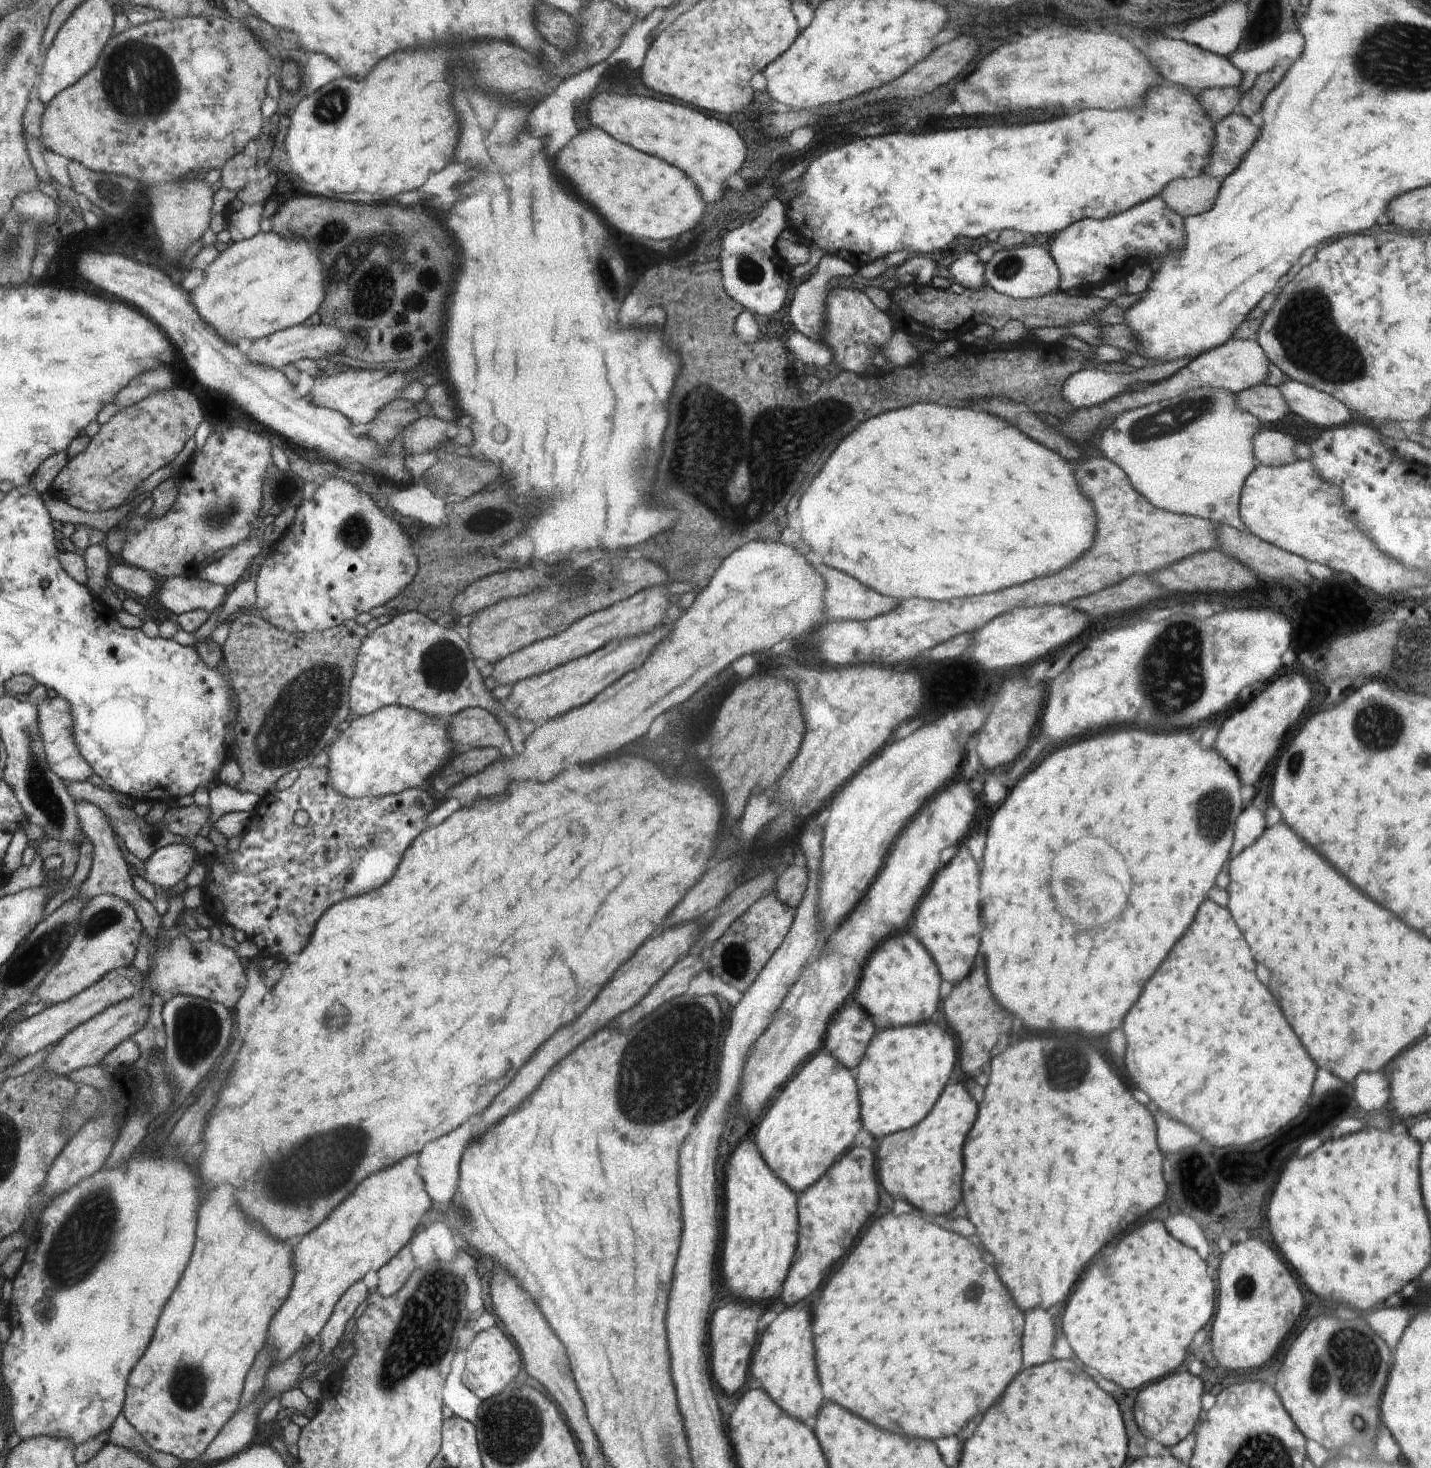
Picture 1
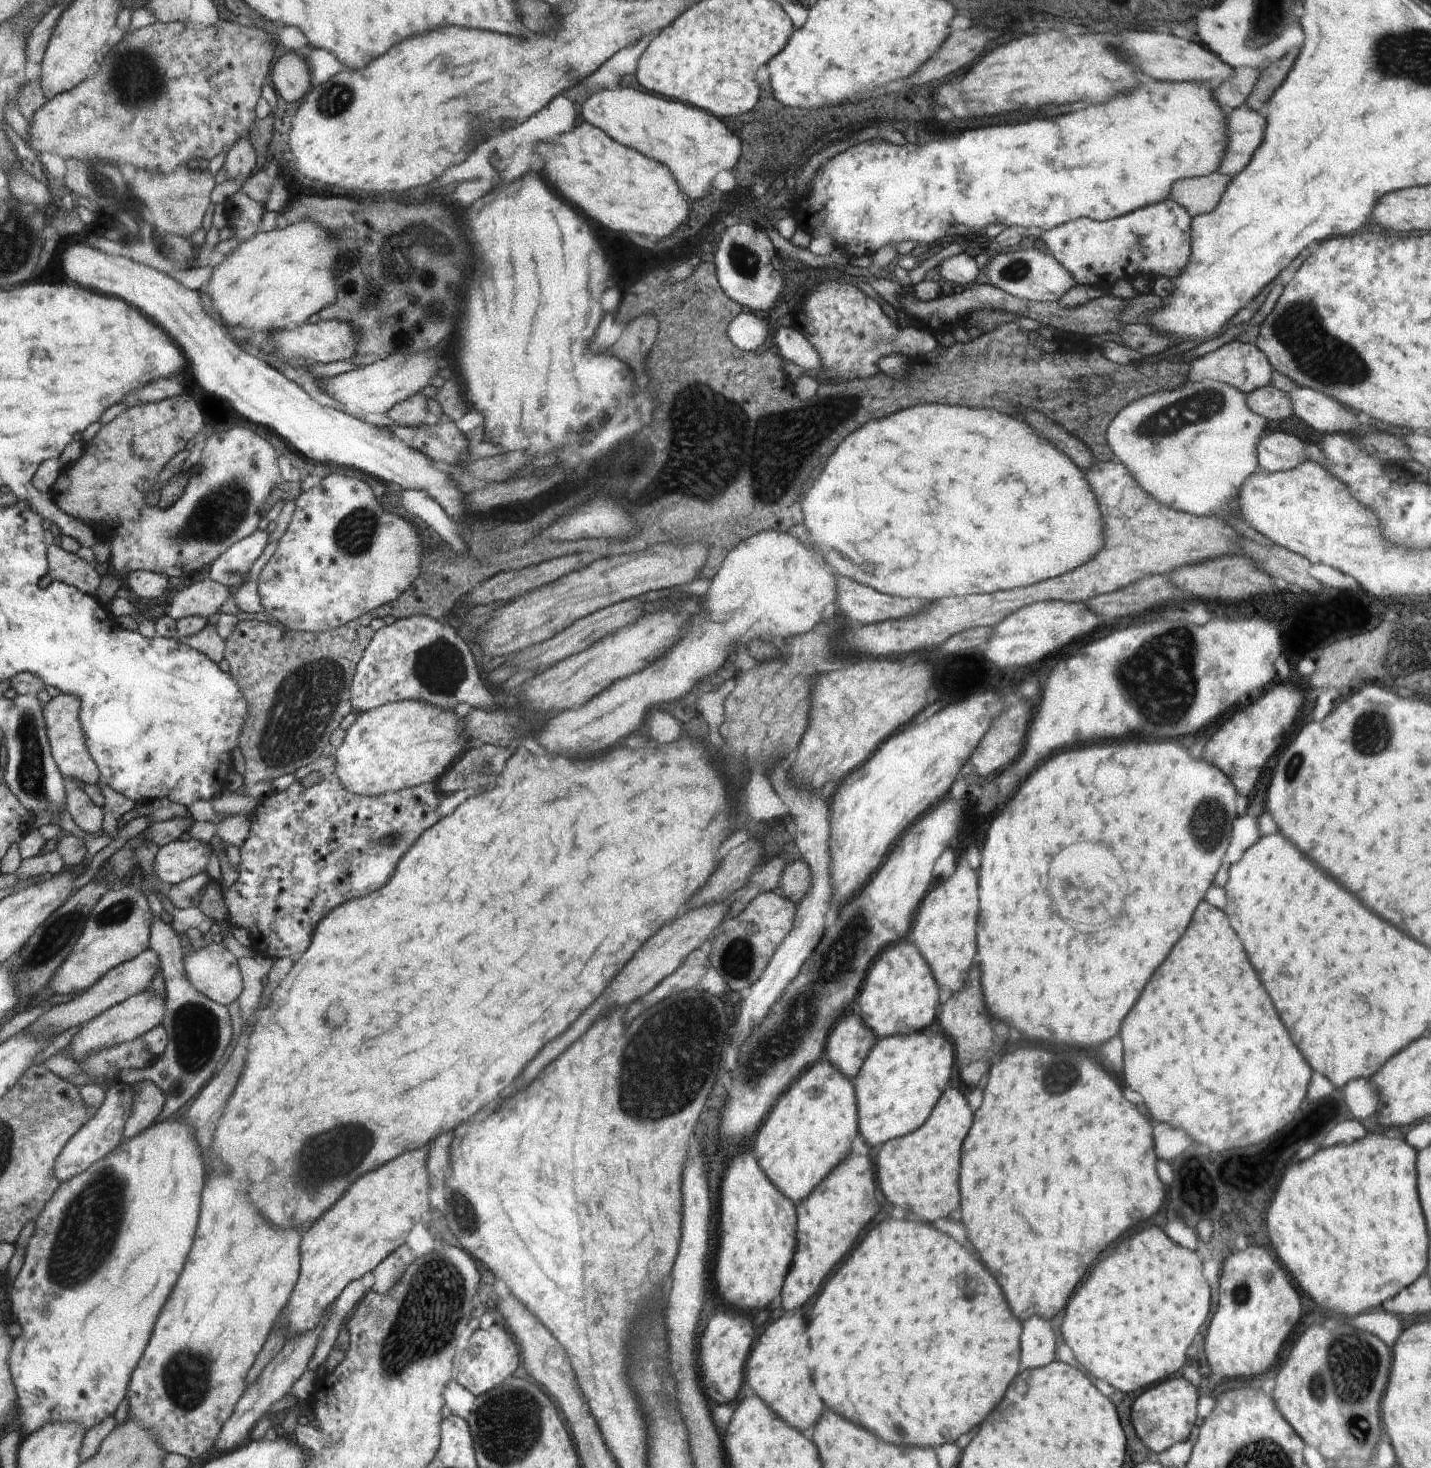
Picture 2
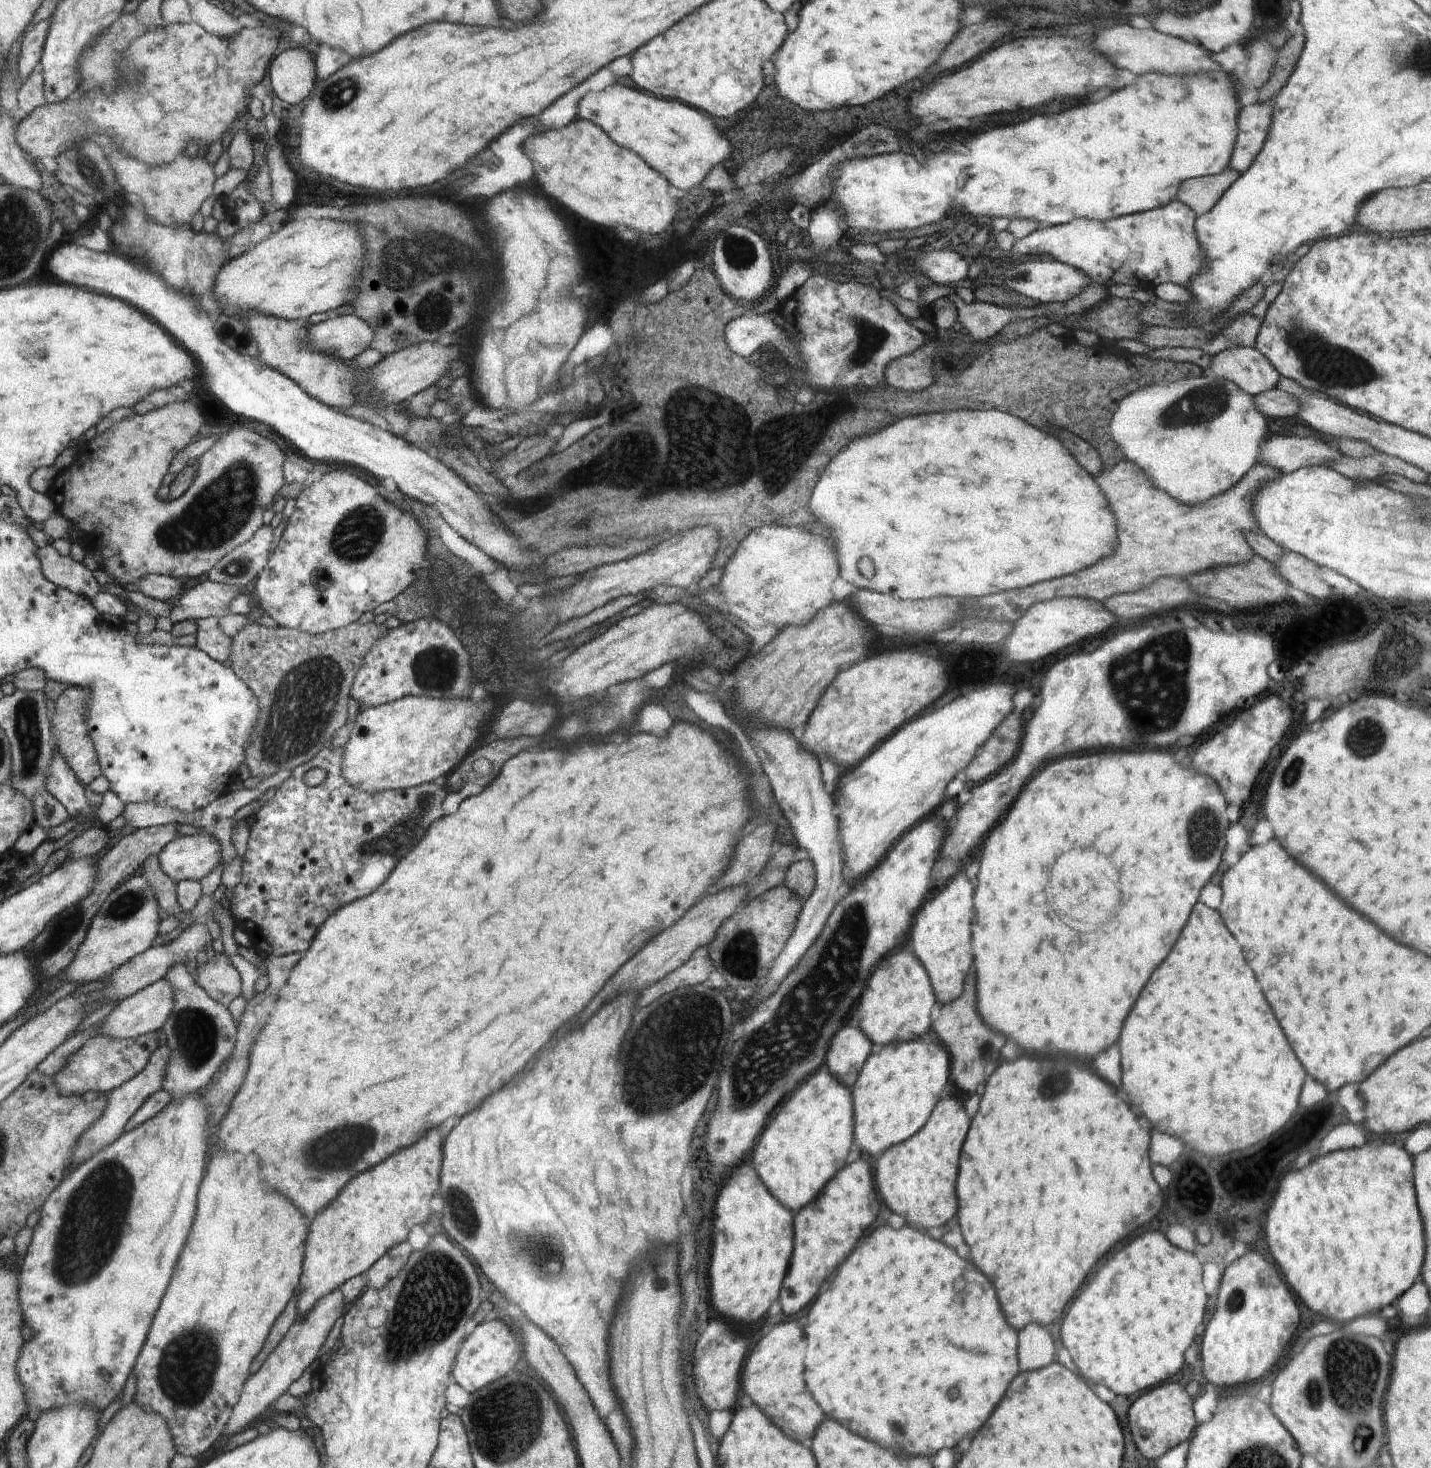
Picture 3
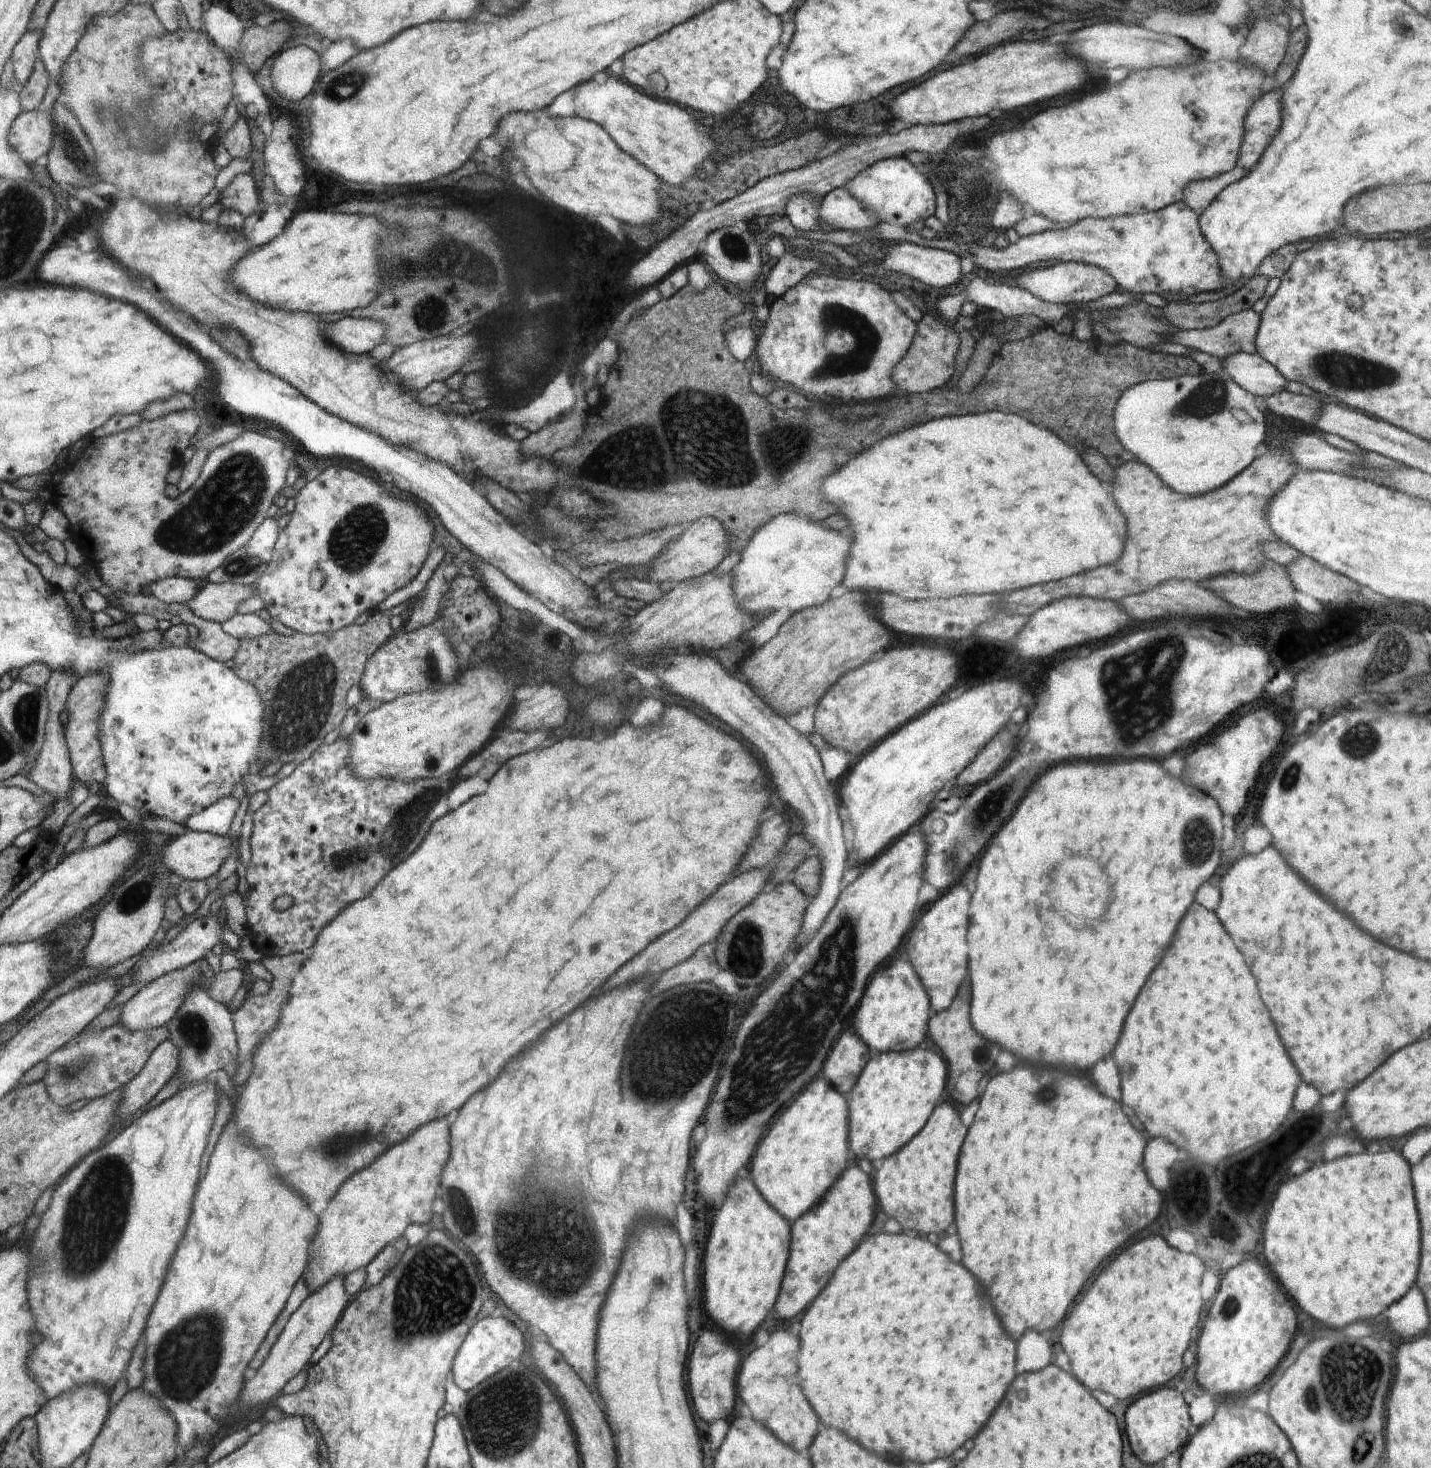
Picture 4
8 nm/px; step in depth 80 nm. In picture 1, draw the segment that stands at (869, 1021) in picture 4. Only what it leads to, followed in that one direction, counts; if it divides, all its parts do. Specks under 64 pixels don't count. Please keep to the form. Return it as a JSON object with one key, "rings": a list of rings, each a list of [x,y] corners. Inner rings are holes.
{"rings":[[[896,932],[878,944],[869,957],[853,1000],[869,1015],[877,1029],[918,1025],[938,1019],[942,982],[938,968],[916,935]]]}

